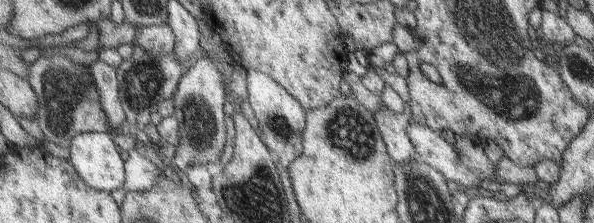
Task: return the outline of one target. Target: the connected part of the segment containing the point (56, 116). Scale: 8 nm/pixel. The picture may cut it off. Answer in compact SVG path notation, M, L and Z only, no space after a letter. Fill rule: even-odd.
M61 56L39 57L39 61L31 67L31 81L39 97L39 125L46 139L69 149L72 139L82 133L101 133L110 129L101 95L88 67L75 65Z

